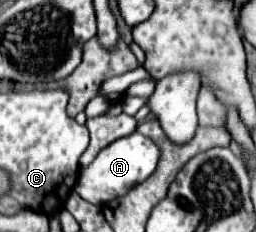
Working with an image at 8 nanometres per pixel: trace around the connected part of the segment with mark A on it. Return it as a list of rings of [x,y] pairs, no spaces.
[[[134,131],[132,135],[126,135],[108,145],[106,149],[102,149],[98,157],[86,169],[82,169],[82,175],[74,189],[76,193],[80,193],[84,201],[102,205],[112,201],[112,197],[124,195],[128,189],[132,189],[132,185],[146,181],[156,171],[158,161],[160,161],[160,147],[150,137]]]

